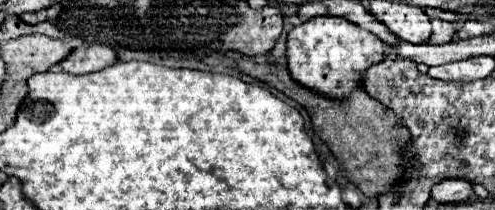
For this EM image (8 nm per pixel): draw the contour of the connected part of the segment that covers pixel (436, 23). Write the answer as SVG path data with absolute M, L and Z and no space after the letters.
M433 19L433 37L429 43L433 45L439 45L439 43L449 43L453 41L453 35L455 35L455 25L453 23L447 23L447 21L441 21L441 19Z

